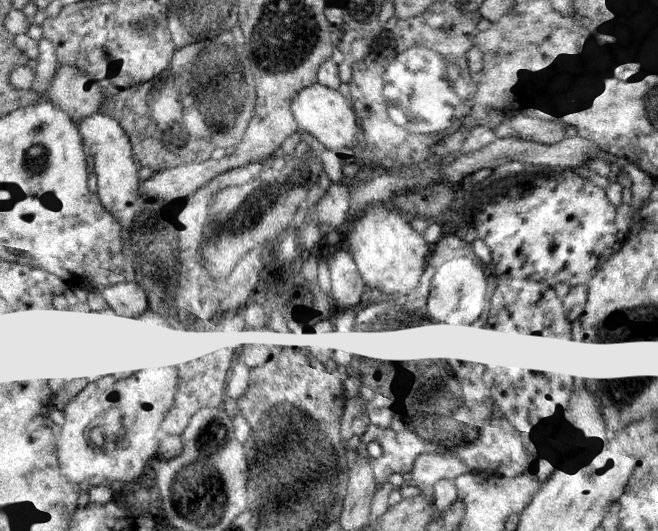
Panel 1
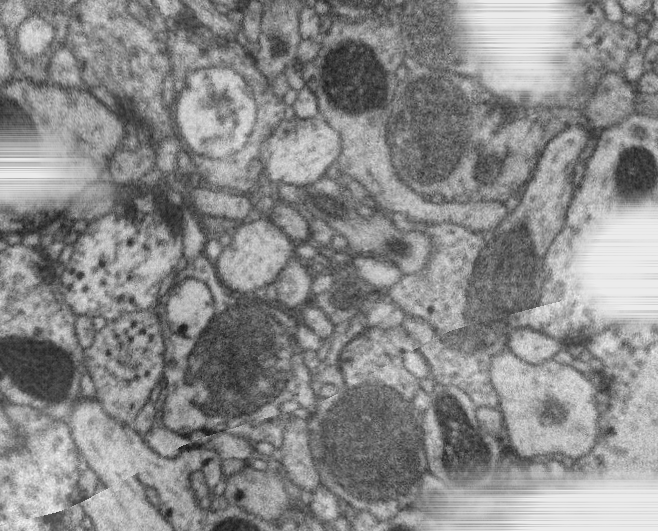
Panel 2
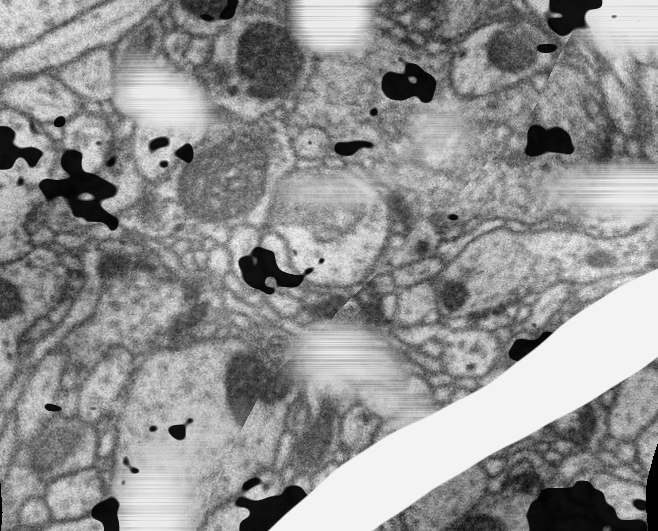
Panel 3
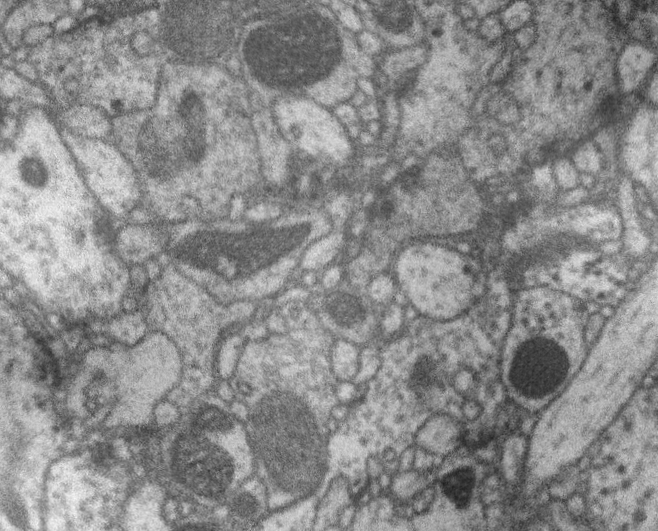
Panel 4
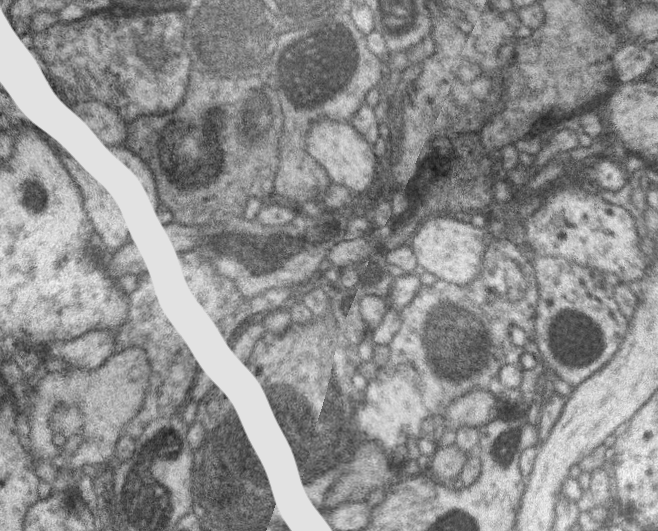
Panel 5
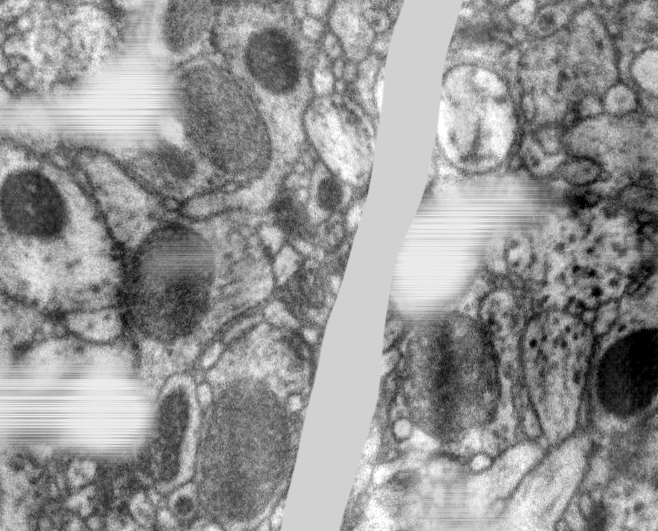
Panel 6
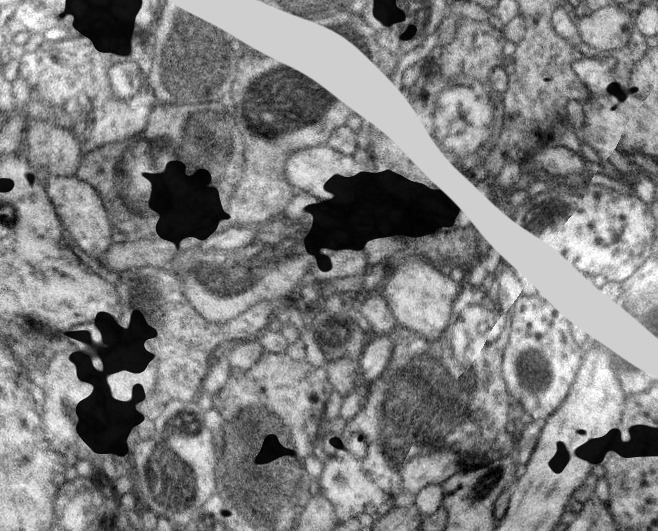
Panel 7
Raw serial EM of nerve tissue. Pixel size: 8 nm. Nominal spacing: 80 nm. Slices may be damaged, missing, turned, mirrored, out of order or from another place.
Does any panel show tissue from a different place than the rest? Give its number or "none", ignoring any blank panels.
3

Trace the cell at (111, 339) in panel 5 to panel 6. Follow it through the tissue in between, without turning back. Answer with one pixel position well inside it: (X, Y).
(101, 325)

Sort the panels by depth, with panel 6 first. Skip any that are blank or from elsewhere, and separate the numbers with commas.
6, 2, 1, 7, 5, 4

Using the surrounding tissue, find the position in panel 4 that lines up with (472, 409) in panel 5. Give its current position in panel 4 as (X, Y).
(430, 442)

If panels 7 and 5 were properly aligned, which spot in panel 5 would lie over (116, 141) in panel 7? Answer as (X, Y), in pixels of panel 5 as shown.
(157, 113)

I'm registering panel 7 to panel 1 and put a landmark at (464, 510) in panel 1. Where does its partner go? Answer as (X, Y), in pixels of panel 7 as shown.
(447, 517)

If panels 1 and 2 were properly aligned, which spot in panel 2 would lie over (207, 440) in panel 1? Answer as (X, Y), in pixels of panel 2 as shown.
(455, 410)

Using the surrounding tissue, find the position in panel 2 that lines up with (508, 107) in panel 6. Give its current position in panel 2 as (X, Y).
(186, 100)

